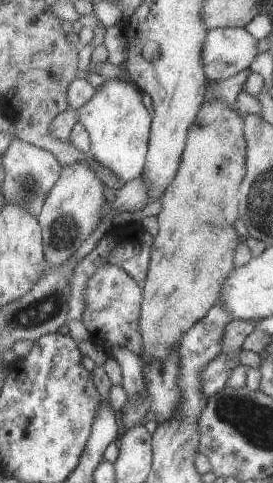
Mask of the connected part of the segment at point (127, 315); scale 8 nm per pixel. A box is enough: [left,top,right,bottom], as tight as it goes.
[81,264,142,355]

